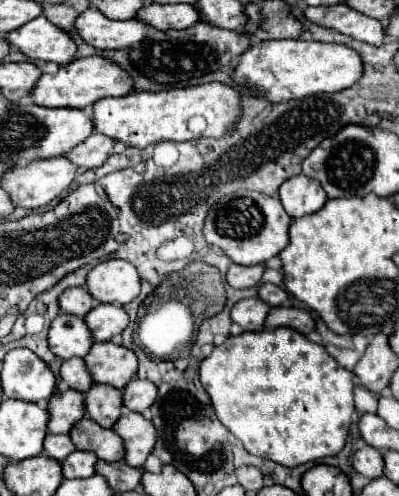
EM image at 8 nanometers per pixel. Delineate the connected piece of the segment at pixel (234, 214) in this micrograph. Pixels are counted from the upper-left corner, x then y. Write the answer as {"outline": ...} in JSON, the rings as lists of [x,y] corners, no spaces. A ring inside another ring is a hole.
{"outline":[[[238,191],[222,197],[210,211],[204,223],[204,237],[210,245],[220,247],[238,265],[266,263],[278,255],[288,243],[292,217],[286,215],[278,197],[268,197],[256,191]]]}

